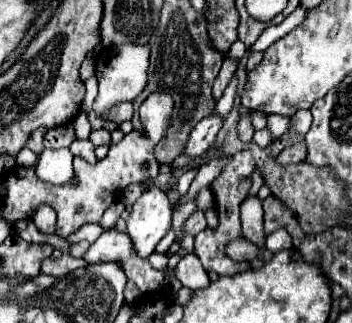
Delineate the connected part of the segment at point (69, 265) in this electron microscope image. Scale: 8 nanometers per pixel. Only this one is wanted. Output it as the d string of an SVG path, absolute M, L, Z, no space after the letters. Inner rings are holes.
M63 254L59 260L53 260L53 258L47 258L43 260L41 264L41 272L45 274L51 274L51 276L65 276L77 268L85 268L89 264L85 264L85 260L79 260L79 258L73 258L71 254Z

